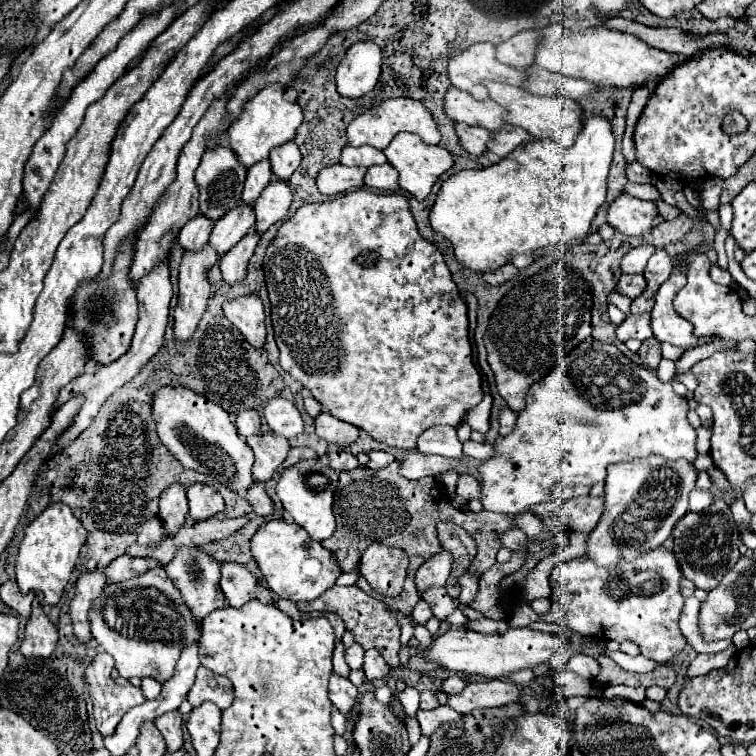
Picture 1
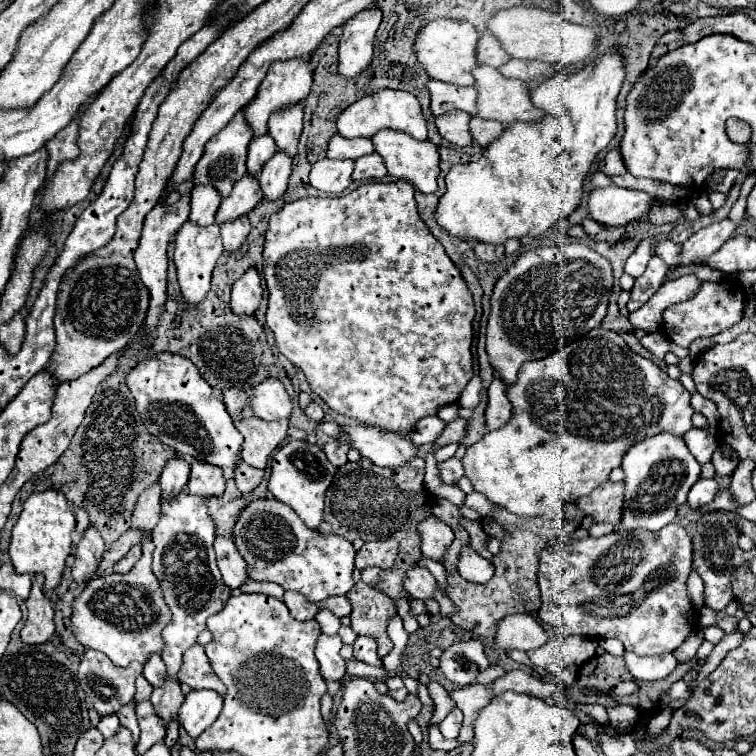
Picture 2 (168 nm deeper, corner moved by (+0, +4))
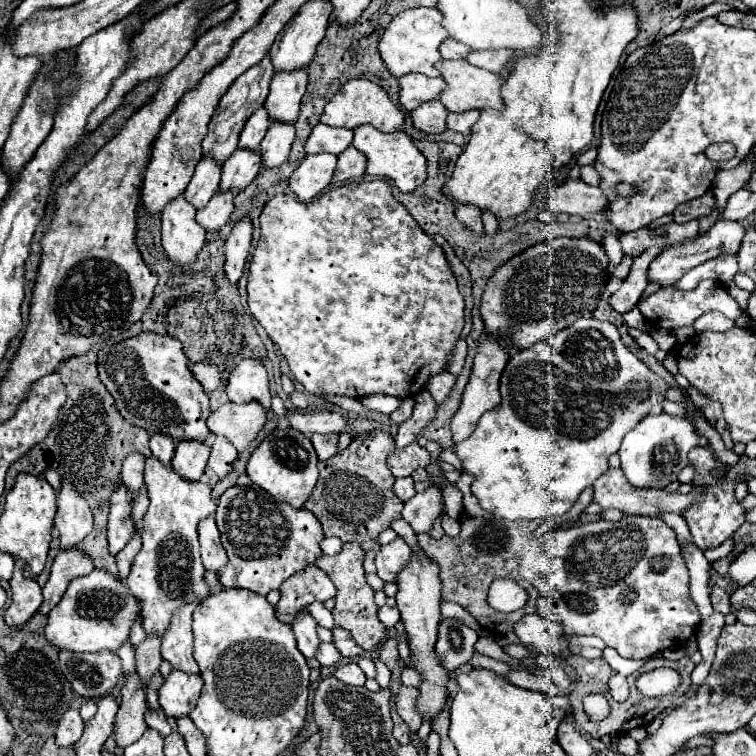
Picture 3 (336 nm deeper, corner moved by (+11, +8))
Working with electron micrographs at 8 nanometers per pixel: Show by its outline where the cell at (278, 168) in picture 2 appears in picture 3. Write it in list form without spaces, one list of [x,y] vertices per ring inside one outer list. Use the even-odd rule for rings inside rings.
[[[270,124],[268,136],[260,144],[262,162],[266,168],[276,168],[288,160],[290,146],[294,140],[294,124]]]

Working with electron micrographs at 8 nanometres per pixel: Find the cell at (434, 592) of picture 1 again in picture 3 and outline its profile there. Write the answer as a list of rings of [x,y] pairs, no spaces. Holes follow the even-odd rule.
[[[396,536],[390,544],[382,546],[376,554],[376,568],[378,576],[384,582],[394,582],[398,572],[404,568],[404,564],[410,560],[410,546],[402,536]]]

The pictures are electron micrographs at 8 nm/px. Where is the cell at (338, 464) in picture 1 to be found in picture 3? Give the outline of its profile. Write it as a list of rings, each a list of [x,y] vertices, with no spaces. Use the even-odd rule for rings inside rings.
[[[312,436],[318,460],[328,460],[338,452],[338,436]]]

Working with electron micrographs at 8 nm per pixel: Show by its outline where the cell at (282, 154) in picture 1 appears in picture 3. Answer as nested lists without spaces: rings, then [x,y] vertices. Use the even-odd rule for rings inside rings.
[[[300,68],[300,72],[276,72],[270,84],[270,94],[266,98],[266,110],[270,112],[270,120],[280,120],[280,122],[294,122],[300,112],[300,100],[306,92],[308,86],[308,70]]]

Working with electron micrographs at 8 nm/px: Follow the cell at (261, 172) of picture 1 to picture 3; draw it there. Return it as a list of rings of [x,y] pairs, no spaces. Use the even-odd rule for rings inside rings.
[[[262,106],[262,108],[258,108],[258,112],[254,112],[254,114],[248,118],[248,122],[246,122],[246,126],[244,126],[242,134],[240,134],[238,148],[258,150],[258,148],[260,148],[262,138],[266,136],[268,126],[270,126],[270,120],[268,120],[268,110]]]

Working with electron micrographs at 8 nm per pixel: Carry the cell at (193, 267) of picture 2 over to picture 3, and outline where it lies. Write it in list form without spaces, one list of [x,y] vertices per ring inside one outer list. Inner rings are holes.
[[[184,194],[170,200],[162,210],[162,246],[176,264],[192,264],[204,244],[206,232],[196,224],[196,208],[184,200]]]

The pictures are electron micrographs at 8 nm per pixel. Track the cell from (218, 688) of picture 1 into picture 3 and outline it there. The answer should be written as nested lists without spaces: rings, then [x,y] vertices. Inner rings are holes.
[[[192,602],[184,608],[178,608],[172,614],[172,624],[168,624],[168,632],[162,636],[162,656],[172,664],[188,674],[198,674],[198,664],[192,656],[192,612],[198,602]]]

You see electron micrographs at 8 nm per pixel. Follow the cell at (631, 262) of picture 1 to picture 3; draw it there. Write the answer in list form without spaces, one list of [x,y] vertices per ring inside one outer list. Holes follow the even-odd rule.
[[[718,220],[706,234],[700,234],[692,240],[684,240],[678,246],[670,246],[660,256],[656,256],[654,262],[648,268],[648,282],[658,284],[660,288],[670,286],[676,280],[680,280],[680,276],[684,276],[684,272],[696,268],[698,264],[702,264],[706,260],[712,260],[712,258],[718,258],[718,256],[738,252],[740,242],[742,242],[742,224],[736,222],[736,220]]]

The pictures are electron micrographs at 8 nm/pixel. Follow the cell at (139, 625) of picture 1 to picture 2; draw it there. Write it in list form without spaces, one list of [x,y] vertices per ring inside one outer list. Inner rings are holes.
[[[151,538],[143,540],[141,546],[143,546],[143,556],[131,568],[131,572],[109,574],[109,576],[87,582],[83,592],[73,602],[73,618],[71,620],[73,620],[73,632],[75,632],[77,640],[85,648],[93,648],[93,650],[107,654],[111,658],[111,662],[119,664],[119,666],[129,666],[131,662],[145,664],[153,654],[161,654],[163,652],[161,632],[171,622],[171,610],[167,608],[167,604],[163,600],[163,590],[159,588],[159,580],[151,572],[151,554],[153,554],[155,546],[153,546]]]

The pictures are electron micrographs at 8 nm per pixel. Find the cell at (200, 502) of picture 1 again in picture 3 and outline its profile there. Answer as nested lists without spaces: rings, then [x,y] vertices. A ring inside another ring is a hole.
[[[188,440],[184,444],[176,444],[172,468],[186,480],[200,480],[206,470],[206,462],[210,456],[210,446],[200,444],[198,440]]]

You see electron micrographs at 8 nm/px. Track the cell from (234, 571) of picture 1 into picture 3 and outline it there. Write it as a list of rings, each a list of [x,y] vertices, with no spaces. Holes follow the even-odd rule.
[[[206,516],[204,520],[200,520],[198,540],[200,540],[200,552],[202,552],[204,568],[218,572],[228,562],[228,556],[220,544],[220,532],[216,528],[214,516]]]

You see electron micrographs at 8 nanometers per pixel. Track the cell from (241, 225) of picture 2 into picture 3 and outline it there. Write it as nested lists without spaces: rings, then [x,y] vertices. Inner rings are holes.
[[[216,192],[216,196],[212,196],[212,200],[196,212],[196,222],[206,230],[220,230],[234,210],[232,198],[232,192]]]

